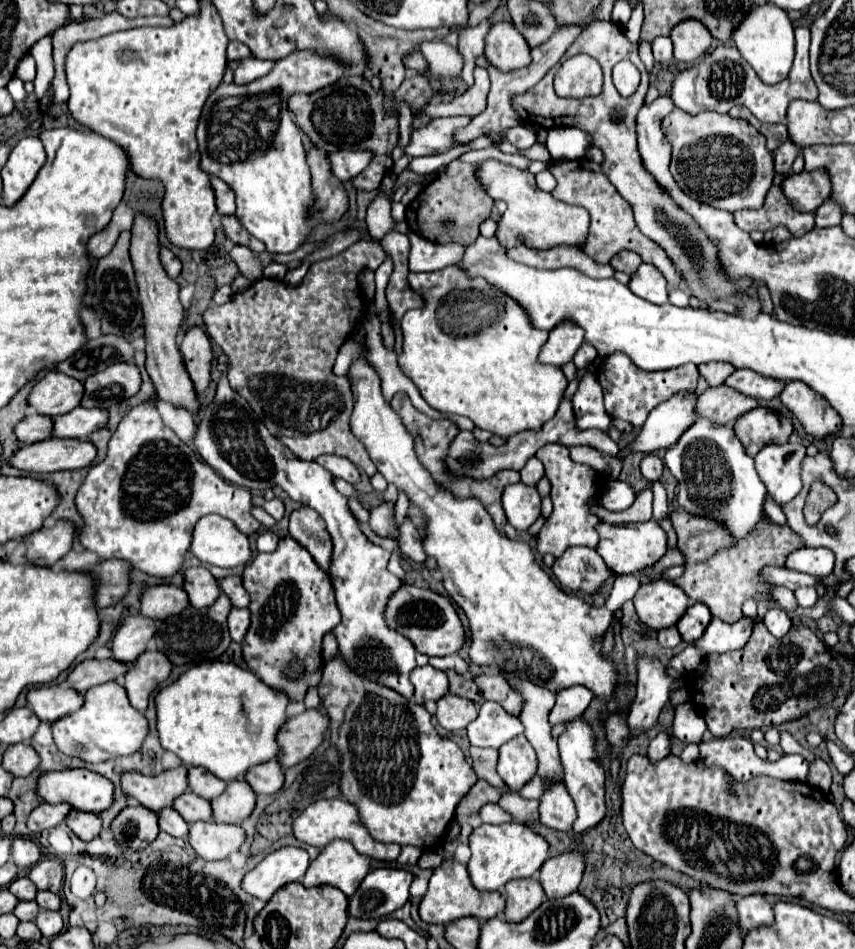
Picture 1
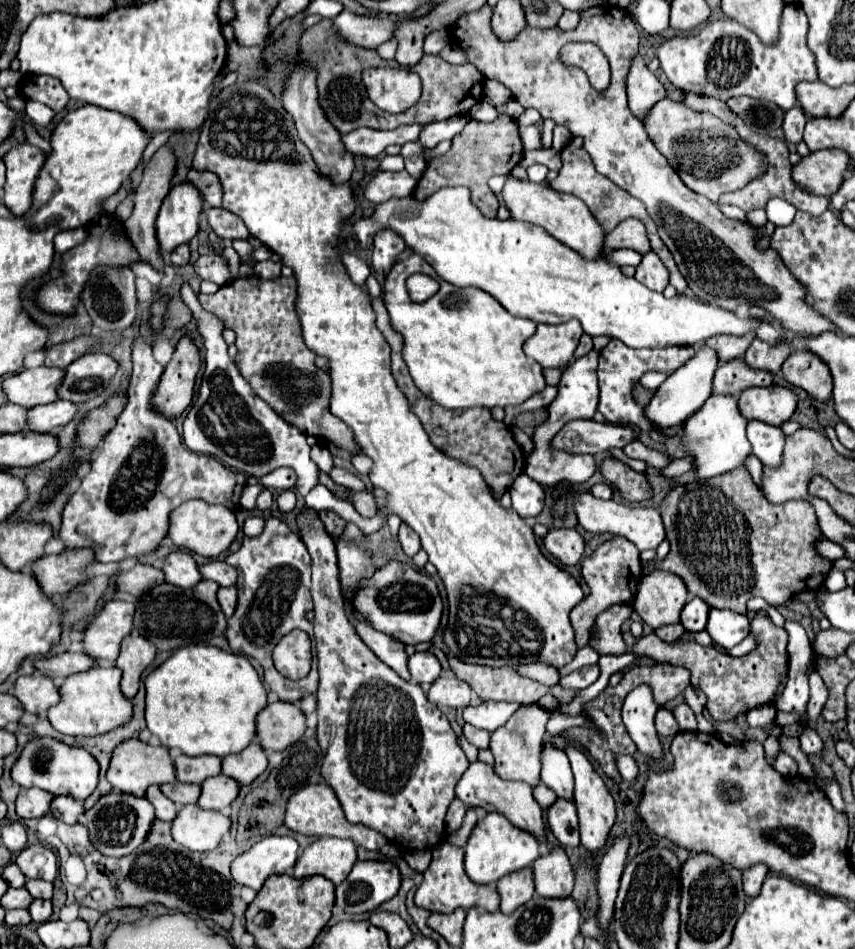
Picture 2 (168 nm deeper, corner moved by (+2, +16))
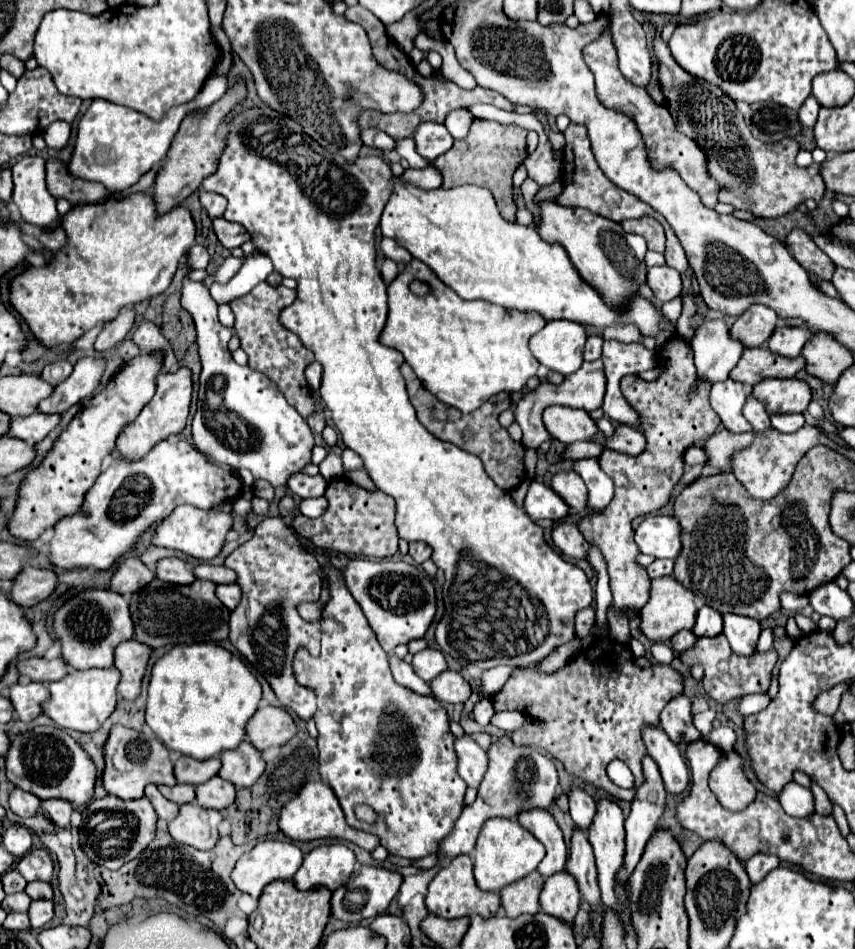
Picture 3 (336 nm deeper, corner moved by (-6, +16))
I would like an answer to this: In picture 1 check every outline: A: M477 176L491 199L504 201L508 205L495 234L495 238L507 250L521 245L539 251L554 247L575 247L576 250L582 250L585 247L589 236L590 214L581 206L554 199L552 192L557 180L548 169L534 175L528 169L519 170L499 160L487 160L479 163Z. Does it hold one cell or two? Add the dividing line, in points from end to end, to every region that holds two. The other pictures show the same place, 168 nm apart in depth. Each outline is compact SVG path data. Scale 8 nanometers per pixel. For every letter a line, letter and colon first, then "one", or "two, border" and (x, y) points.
A: two, border (535, 175), (535, 183), (543, 191), (551, 193)

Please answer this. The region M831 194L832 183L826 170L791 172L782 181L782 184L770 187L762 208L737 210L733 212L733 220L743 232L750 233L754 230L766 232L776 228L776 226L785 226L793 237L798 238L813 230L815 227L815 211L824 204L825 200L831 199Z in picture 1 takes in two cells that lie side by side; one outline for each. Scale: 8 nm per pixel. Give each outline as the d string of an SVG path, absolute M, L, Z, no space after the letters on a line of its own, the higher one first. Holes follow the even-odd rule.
M824 169L791 172L781 185L786 199L800 212L815 213L825 200L831 199L832 183Z
M781 184L770 187L762 208L737 210L733 212L733 220L743 232L766 232L776 226L785 226L795 238L815 227L815 213L795 209L786 199Z

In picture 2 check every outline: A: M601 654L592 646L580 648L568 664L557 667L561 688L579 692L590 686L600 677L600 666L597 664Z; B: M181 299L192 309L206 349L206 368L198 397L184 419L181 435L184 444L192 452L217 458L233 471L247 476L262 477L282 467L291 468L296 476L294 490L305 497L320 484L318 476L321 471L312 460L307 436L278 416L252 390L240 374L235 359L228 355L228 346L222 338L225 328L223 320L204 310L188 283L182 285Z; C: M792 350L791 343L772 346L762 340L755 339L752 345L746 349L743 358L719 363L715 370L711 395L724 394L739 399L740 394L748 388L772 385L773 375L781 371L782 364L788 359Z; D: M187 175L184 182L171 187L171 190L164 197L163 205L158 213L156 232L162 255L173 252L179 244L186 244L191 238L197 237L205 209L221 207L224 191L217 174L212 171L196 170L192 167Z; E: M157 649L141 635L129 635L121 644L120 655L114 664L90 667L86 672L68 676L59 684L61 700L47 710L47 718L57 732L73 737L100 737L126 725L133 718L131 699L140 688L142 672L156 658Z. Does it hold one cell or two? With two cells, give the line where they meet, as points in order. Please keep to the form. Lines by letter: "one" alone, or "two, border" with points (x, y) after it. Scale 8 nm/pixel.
A: two, border (596, 663), (579, 667), (560, 677)
B: one
C: two, border (743, 358), (743, 361), (750, 367), (773, 374)
D: two, border (187, 180), (195, 186), (202, 196), (204, 209)
E: two, border (114, 663), (121, 673), (120, 690), (130, 699)

